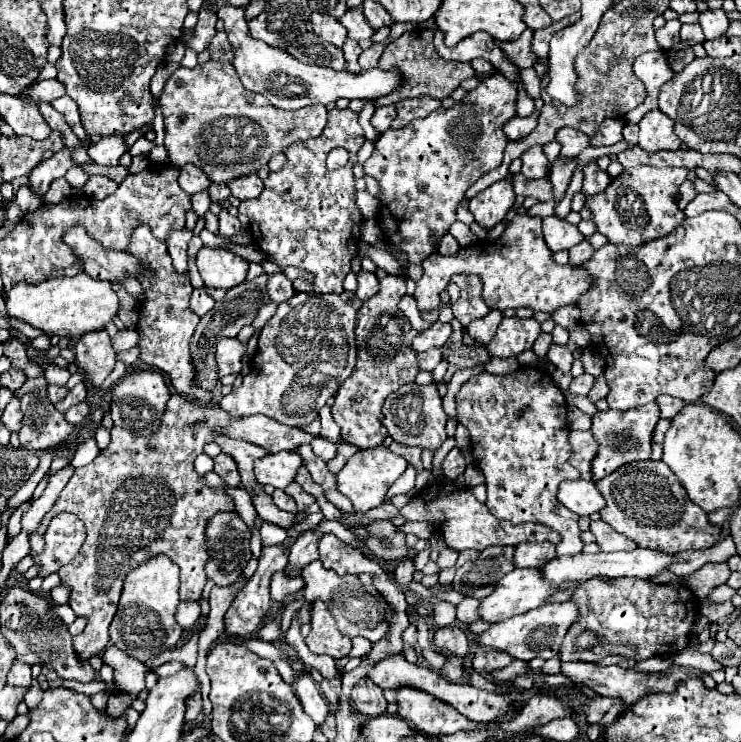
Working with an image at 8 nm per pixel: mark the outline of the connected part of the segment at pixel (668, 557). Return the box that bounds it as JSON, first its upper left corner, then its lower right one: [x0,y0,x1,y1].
[543,547,677,583]

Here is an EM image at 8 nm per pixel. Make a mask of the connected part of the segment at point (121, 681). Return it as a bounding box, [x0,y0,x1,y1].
[103,645,149,699]

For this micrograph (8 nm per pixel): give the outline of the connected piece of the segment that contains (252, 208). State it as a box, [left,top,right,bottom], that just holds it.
[239,107,365,293]

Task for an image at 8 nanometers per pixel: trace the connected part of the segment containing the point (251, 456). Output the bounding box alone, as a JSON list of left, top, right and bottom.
[215,435,267,493]

